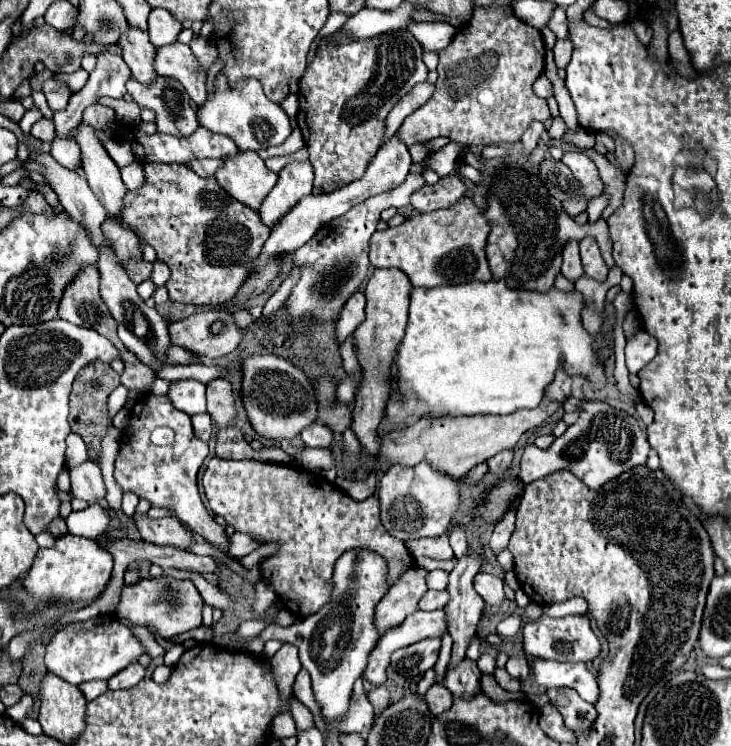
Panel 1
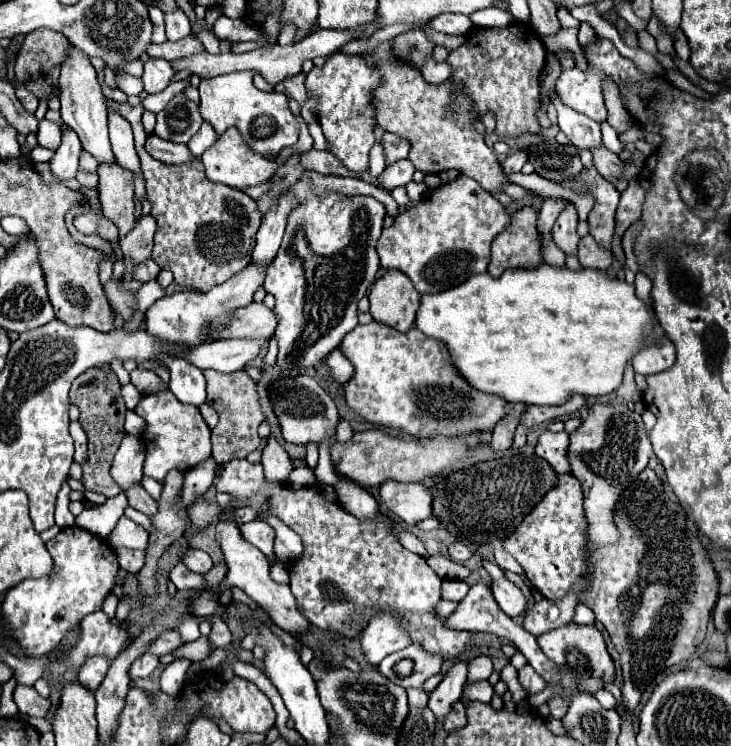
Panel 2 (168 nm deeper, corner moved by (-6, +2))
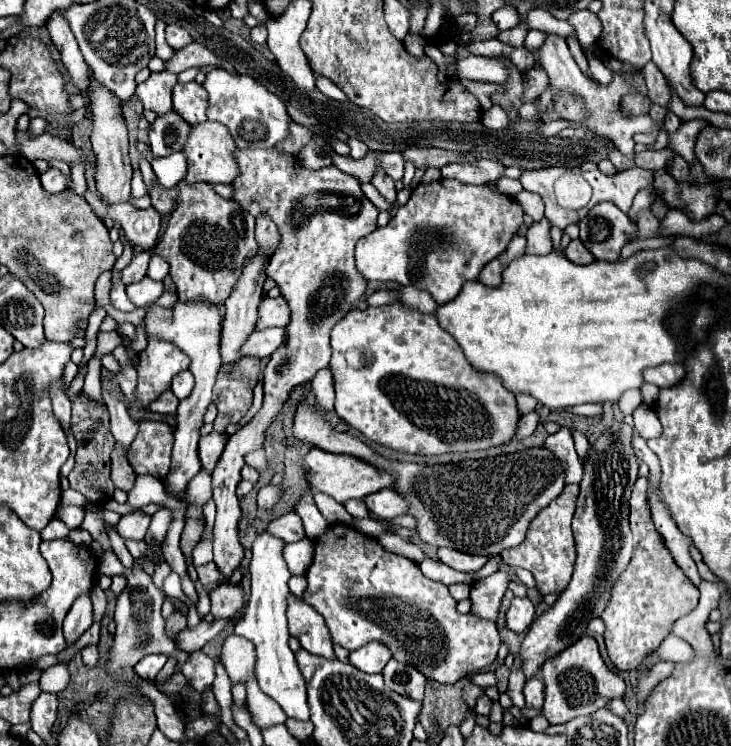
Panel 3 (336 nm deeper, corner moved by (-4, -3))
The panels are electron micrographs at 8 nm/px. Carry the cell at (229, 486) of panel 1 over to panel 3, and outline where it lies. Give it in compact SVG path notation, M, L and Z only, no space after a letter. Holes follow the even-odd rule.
M335 524L314 544L313 564L307 570L307 590L303 602L313 606L327 622L333 642L353 652L369 642L385 644L397 662L411 664L429 680L441 684L455 684L459 678L483 670L493 664L499 650L497 626L491 620L483 620L471 614L459 614L457 602L449 594L447 586L423 576L419 566L403 556L387 552L373 536L367 536L351 526Z

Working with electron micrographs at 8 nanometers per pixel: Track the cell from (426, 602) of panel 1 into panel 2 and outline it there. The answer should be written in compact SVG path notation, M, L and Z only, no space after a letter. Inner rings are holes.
M443 581L443 587L441 587L441 595L443 599L447 601L461 601L469 591L469 585L465 581Z

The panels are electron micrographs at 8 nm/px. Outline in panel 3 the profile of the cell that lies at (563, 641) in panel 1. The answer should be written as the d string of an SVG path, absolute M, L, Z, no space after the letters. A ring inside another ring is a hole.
M581 636L577 644L571 644L561 652L561 656L555 656L541 668L543 672L543 684L545 684L545 706L543 716L549 720L549 724L565 724L577 716L587 716L591 712L597 712L599 708L605 708L609 700L621 698L625 694L625 682L619 674L613 674L597 648L595 638Z

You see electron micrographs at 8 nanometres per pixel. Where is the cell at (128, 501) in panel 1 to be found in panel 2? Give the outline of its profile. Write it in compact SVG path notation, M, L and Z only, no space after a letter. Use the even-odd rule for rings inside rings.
M127 433L119 445L119 451L111 467L111 477L121 487L121 491L129 491L131 487L141 485L143 459L145 459L143 439Z

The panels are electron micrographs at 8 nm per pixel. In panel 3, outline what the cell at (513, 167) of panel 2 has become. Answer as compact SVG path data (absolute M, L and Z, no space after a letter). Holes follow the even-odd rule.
M477 158L475 162L463 162L463 164L445 164L441 168L441 178L453 178L465 184L489 184L501 178L503 164L497 160Z

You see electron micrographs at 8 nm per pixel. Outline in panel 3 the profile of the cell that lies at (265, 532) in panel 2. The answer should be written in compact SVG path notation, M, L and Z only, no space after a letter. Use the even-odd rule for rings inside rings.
M289 512L267 526L267 532L285 540L285 542L299 542L305 538L305 528L301 516L297 512Z

